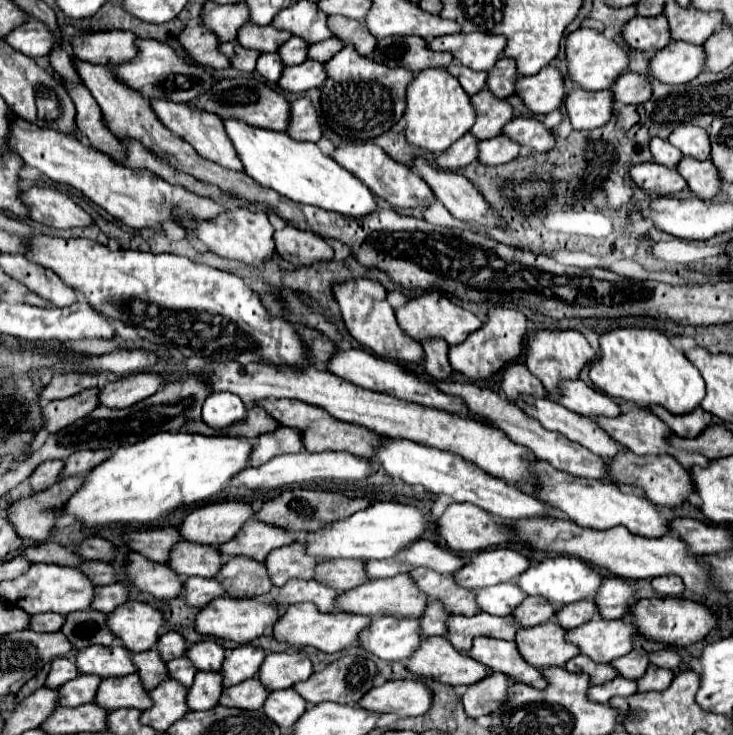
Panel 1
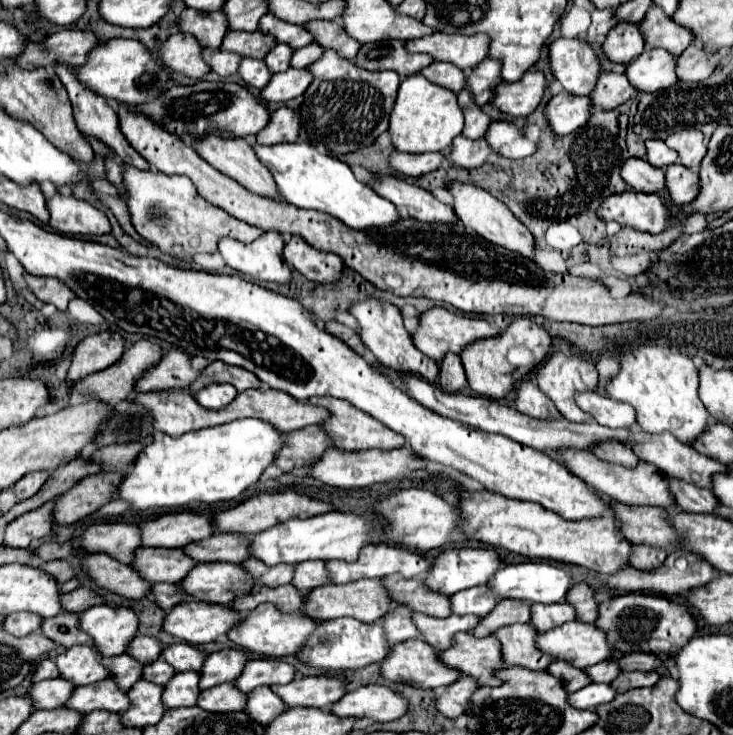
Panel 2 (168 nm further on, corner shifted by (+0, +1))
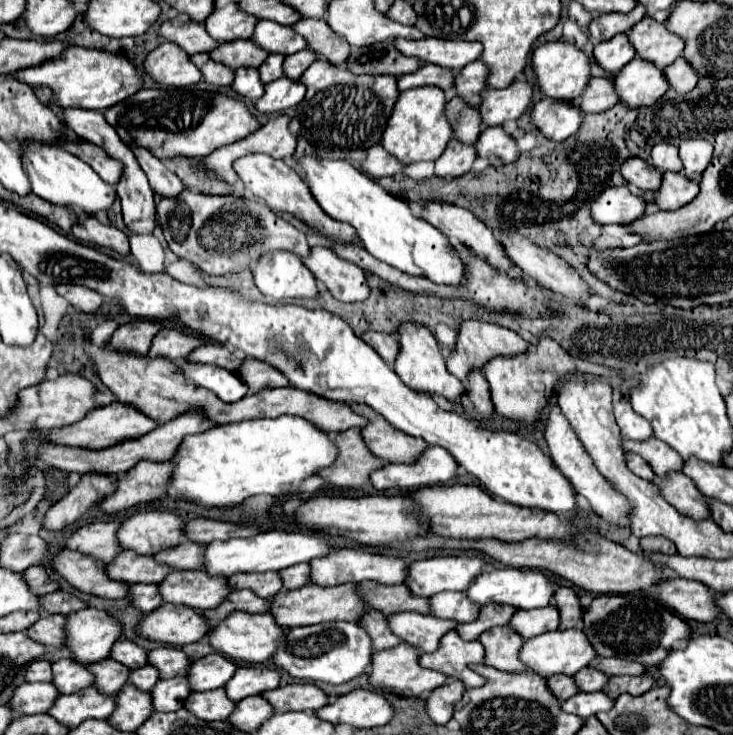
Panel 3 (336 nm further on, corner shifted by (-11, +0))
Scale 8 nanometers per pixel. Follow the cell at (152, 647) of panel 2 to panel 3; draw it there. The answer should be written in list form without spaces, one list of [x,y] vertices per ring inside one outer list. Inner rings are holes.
[[[119,640],[113,650],[111,650],[111,658],[117,658],[119,662],[123,662],[125,666],[131,666],[131,670],[147,666],[147,650],[141,648],[139,644],[131,642],[131,640]]]

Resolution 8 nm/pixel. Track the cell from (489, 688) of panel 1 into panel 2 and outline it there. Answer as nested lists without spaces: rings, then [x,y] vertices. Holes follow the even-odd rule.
[[[462,675],[458,681],[454,681],[452,685],[446,687],[446,691],[436,699],[436,709],[440,715],[448,717],[448,719],[456,719],[460,717],[466,709],[468,709],[468,701],[470,695],[478,689],[476,679]]]

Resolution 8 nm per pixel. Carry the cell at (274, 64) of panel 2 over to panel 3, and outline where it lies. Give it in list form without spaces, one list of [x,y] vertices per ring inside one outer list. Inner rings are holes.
[[[269,54],[267,62],[263,62],[263,66],[259,66],[259,74],[263,78],[263,82],[273,82],[275,78],[281,78],[285,76],[283,72],[283,62],[285,62],[285,56],[283,54]]]

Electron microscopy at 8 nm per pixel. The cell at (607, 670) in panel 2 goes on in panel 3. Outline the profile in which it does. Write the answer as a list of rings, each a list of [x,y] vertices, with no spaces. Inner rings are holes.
[[[583,668],[583,670],[579,670],[579,674],[575,674],[575,682],[579,682],[581,692],[603,690],[607,680],[609,680],[609,674],[595,670],[595,668]]]

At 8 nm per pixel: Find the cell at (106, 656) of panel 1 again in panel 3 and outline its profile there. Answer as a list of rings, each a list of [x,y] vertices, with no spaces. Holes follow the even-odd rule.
[[[61,658],[53,662],[53,680],[61,694],[75,694],[87,686],[93,686],[95,676],[87,664],[81,664],[75,658]]]

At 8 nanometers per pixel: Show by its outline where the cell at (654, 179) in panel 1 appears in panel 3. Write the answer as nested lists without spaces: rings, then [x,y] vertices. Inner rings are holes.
[[[627,158],[627,162],[623,162],[621,166],[621,174],[627,182],[639,186],[645,192],[659,190],[663,182],[663,172],[641,158]]]

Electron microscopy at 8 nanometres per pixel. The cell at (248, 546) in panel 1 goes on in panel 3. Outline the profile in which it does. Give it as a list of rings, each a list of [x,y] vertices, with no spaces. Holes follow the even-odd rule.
[[[183,540],[179,546],[173,546],[171,550],[163,550],[155,554],[159,562],[169,564],[171,568],[181,568],[181,570],[195,570],[205,564],[205,544]]]

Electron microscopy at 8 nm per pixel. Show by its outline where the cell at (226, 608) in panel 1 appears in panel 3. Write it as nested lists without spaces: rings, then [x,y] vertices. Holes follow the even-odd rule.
[[[163,604],[159,610],[145,616],[139,624],[139,634],[171,646],[183,646],[189,642],[199,642],[211,632],[211,624],[201,612],[189,606]]]

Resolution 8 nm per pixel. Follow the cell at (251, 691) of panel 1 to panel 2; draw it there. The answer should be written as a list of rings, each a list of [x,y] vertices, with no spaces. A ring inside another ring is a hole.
[[[222,683],[212,689],[200,691],[196,705],[208,713],[232,713],[242,711],[244,703],[246,695],[242,691],[238,691],[232,683]]]

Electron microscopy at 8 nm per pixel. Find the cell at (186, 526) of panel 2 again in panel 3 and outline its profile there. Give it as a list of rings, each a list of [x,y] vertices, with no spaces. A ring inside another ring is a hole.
[[[145,510],[137,512],[131,518],[127,518],[119,528],[119,544],[123,548],[131,548],[137,554],[157,554],[159,550],[167,550],[171,546],[181,544],[181,536],[185,536],[185,522],[173,514],[173,512],[161,512],[161,510]]]

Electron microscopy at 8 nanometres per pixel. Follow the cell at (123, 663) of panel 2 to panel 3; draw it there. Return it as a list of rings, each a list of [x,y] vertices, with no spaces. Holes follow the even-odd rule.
[[[113,658],[91,664],[91,670],[95,670],[95,686],[99,686],[99,690],[103,690],[105,694],[117,694],[127,684],[131,674],[127,666]]]

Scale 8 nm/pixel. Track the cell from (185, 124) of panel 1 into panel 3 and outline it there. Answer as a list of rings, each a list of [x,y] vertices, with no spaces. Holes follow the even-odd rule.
[[[249,154],[249,156],[243,156],[243,158],[235,160],[233,170],[237,172],[243,186],[255,198],[263,198],[265,204],[273,212],[277,212],[277,214],[293,214],[295,218],[299,218],[301,222],[305,222],[307,226],[315,228],[317,232],[321,232],[325,236],[339,238],[343,242],[355,242],[357,240],[355,230],[351,230],[351,226],[347,226],[345,222],[335,222],[333,218],[323,214],[321,206],[315,202],[315,198],[311,198],[311,192],[303,186],[303,178],[299,178],[299,172],[295,168],[291,168],[285,160],[273,160],[267,154]]]

